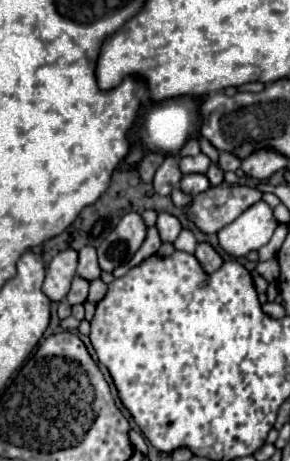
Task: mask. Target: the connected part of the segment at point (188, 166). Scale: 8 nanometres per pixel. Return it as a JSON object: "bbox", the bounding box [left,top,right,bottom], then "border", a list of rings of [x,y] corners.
{"bbox":[179,154,211,174],"border":[[[205,154],[179,158],[179,168],[181,168],[183,174],[191,174],[191,172],[201,172],[201,174],[205,174],[207,168],[209,168],[209,164],[211,164],[211,160],[209,160]]]}

